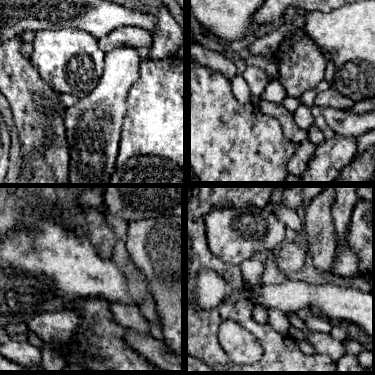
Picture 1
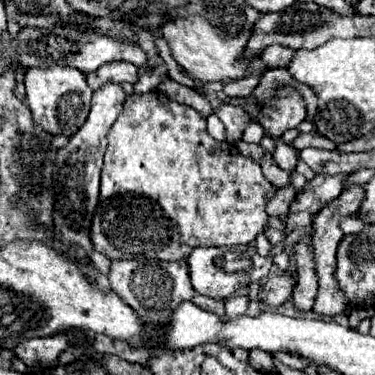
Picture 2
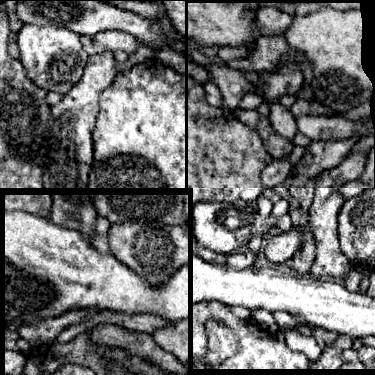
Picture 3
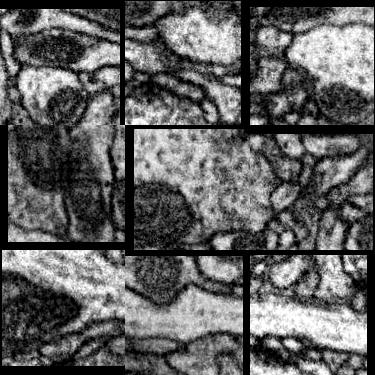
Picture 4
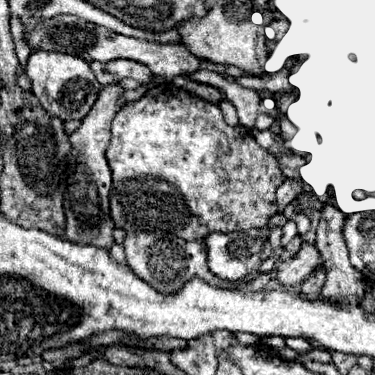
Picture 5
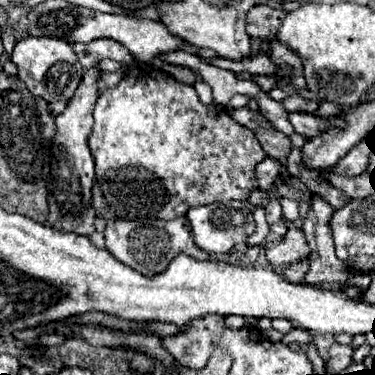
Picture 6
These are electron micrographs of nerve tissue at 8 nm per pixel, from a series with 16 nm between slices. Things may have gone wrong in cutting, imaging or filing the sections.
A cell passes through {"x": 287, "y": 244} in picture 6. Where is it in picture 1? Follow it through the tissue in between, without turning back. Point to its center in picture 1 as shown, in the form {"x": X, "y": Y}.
{"x": 291, "y": 258}

